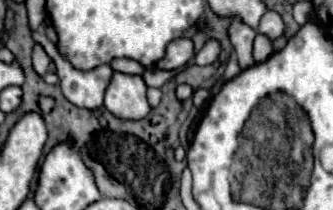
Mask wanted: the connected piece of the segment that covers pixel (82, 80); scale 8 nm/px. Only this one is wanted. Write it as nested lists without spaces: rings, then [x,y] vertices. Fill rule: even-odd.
[[[41,30],[32,32],[31,35],[34,42],[41,44],[49,58],[55,62],[63,96],[79,108],[87,108],[87,110],[99,108],[103,104],[103,94],[107,90],[107,84],[111,82],[113,76],[111,66],[105,64],[89,72],[75,70],[67,60],[59,56],[55,44]]]

